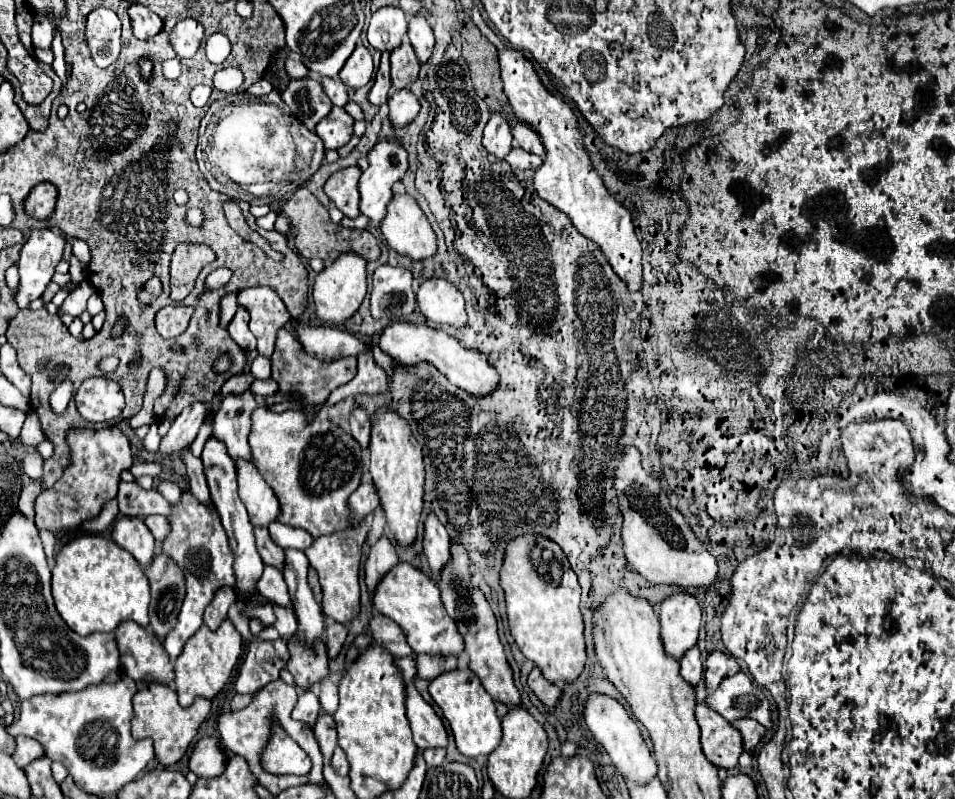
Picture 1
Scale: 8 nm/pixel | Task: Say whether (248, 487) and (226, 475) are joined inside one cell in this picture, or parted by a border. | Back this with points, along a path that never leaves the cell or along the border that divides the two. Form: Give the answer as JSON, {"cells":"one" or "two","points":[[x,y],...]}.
{"cells":"two","points":[[235,461],[238,472],[238,495],[241,502],[245,505],[249,520],[254,527]]}

